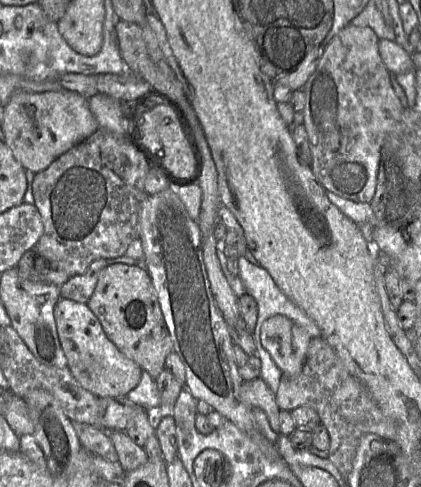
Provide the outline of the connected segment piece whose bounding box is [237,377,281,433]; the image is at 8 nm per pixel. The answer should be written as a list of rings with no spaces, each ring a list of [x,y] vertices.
[[[260,377],[242,381],[237,390],[237,400],[252,409],[261,409],[266,414],[273,431],[279,432],[281,409],[276,403],[275,394]]]

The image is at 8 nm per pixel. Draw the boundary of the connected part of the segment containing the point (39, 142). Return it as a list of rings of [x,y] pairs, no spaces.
[[[65,89],[47,92],[15,91],[4,106],[3,142],[25,170],[38,173],[98,129],[88,98]]]

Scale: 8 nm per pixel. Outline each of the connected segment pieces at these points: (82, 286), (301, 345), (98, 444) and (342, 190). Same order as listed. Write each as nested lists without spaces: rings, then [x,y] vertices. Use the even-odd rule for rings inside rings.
[[[117,257],[115,259],[98,259],[93,261],[85,273],[70,277],[60,286],[60,297],[73,300],[78,303],[86,303],[93,294],[99,274],[102,269],[110,264],[136,264],[133,258]]]
[[[275,315],[263,322],[260,339],[282,374],[296,376],[301,372],[312,339],[304,328]]]
[[[74,422],[73,425],[83,449],[107,461],[118,462],[117,451],[104,430],[78,422]]]
[[[348,24],[336,34],[330,43],[327,45],[324,54],[322,55],[315,71],[309,77],[306,84],[302,88],[306,99],[305,106],[301,113],[304,116],[304,125],[307,131],[309,146],[312,154],[311,168],[317,181],[323,186],[326,191],[333,192],[340,197],[362,203],[371,203],[377,186],[378,169],[381,157],[381,147],[386,135],[399,121],[404,107],[400,99],[395,93],[391,83],[391,73],[385,66],[379,53],[379,38],[375,32],[369,27],[359,27]]]

